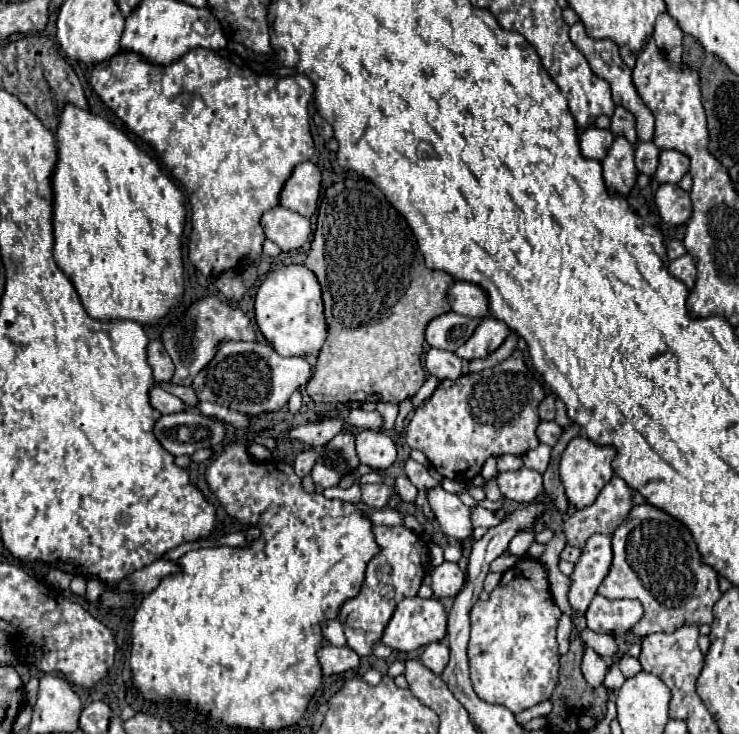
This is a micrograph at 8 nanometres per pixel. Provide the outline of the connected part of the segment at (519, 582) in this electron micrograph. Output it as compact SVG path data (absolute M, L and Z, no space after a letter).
M523 559L517 567L509 569L501 583L491 591L487 601L477 601L469 613L471 641L469 641L469 671L477 697L491 705L503 705L511 713L519 713L537 703L551 699L559 677L559 649L555 641L555 627L561 617L557 605L551 603L547 571L539 561Z

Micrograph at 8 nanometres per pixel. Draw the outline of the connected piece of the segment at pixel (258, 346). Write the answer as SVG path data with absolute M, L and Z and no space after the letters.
M227 341L213 361L193 379L191 387L199 401L211 401L245 415L259 415L279 411L291 393L309 381L309 375L311 365L305 357L281 357L269 343Z

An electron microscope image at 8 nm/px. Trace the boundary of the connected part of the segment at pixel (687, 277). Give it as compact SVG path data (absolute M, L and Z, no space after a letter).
M689 253L683 255L683 257L679 257L679 259L675 259L675 261L671 261L669 273L671 273L673 277L681 279L689 289L691 289L691 287L695 285L695 281L697 281L697 267L695 267L693 257L691 257Z

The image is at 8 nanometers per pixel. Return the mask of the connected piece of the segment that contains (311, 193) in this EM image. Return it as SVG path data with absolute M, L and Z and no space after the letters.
M311 161L299 163L281 189L279 205L303 217L311 217L317 209L319 187L321 187L319 169Z

